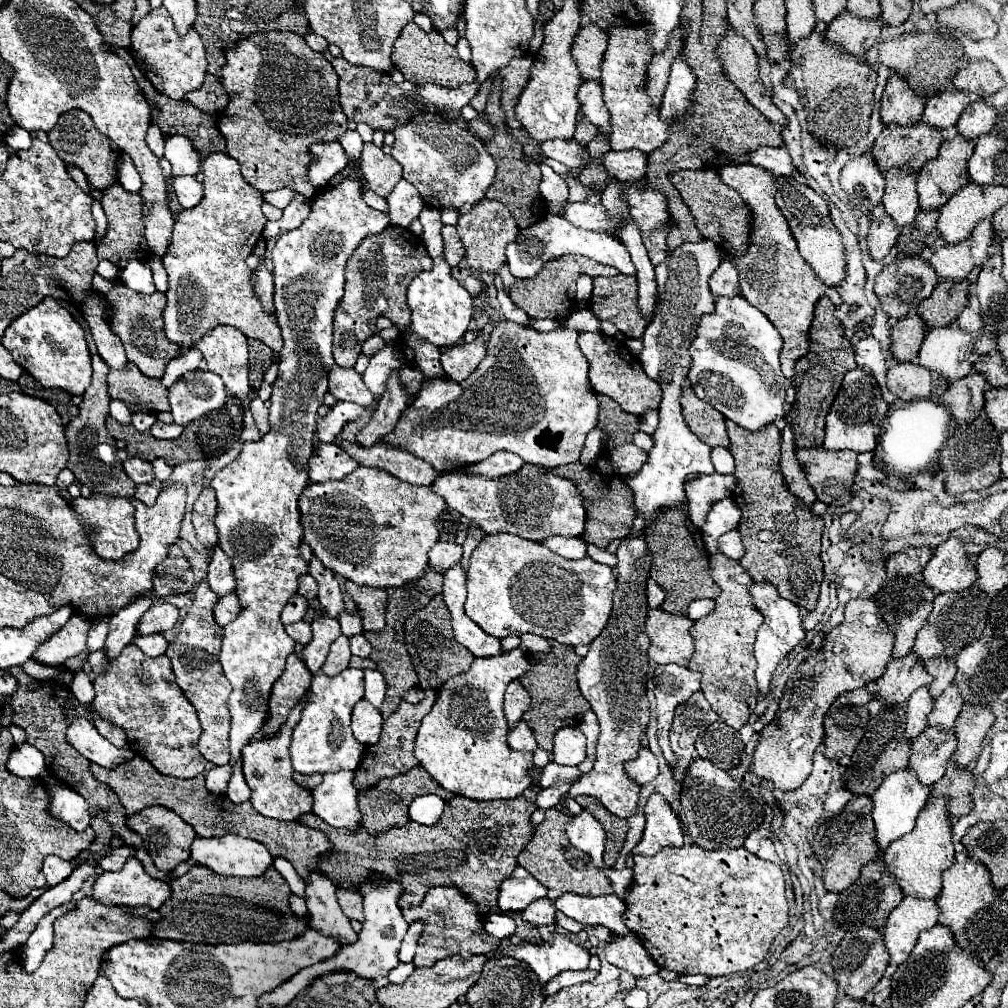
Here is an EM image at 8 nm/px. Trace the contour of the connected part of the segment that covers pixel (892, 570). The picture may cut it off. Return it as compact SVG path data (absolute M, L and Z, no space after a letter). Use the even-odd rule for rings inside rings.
M907 546L905 550L887 558L887 574L895 576L895 574L923 572L927 562L931 560L931 554L933 554L933 550L929 546L921 546L921 548Z

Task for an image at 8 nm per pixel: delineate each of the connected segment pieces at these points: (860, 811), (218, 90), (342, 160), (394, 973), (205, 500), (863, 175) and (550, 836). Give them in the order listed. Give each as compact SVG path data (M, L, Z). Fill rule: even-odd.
M857 794L853 796L853 800L847 802L841 814L835 814L819 826L813 840L813 850L819 856L825 870L825 890L843 892L847 886L855 882L855 878L859 878L861 868L879 856L879 846L875 846L875 824L871 822L871 806L871 796Z
M207 74L203 86L189 92L185 98L205 114L219 114L223 108L227 108L227 102L229 102L229 96L223 84L213 74Z
M339 142L311 146L313 164L309 166L309 180L315 188L327 186L327 182L347 166L347 156Z
M399 964L397 968L393 968L393 970L389 972L389 982L391 982L391 984L403 984L413 970L415 970L413 964Z
M205 488L193 506L193 526L197 530L197 538L207 546L209 554L211 554L211 546L217 544L217 530L213 524L215 514L217 514L215 490Z
M871 152L851 158L841 170L841 186L849 192L855 208L869 214L883 198L885 176Z
M549 808L545 812L545 820L539 826L535 826L535 834L533 834L531 842L519 854L519 858L517 858L519 864L523 868L527 868L529 874L539 878L539 882L543 886L547 886L549 890L561 892L561 894L565 894L565 892L575 892L575 894L583 894L583 896L613 894L611 882L603 874L603 870L593 866L589 856L585 856L583 852L579 852L571 846L567 834L565 834L567 824L569 824L569 816L557 812L555 808Z

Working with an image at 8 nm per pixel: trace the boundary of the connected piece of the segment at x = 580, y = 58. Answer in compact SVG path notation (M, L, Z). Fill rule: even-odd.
M587 24L575 36L573 58L583 74L583 80L599 80L599 62L603 60L603 50L607 50L607 32L597 24Z

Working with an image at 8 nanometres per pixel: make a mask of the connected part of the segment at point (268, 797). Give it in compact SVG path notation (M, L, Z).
M305 698L291 710L287 718L287 722L283 724L283 728L279 730L277 736L273 738L261 738L261 740L253 740L247 748L243 748L243 774L245 774L245 782L251 788L251 804L253 808L269 818L275 820L297 820L299 814L307 814L311 812L313 800L311 800L311 792L297 786L293 782L293 768L291 768L291 758L289 758L289 742L291 742L291 732L293 726L299 722L301 716L301 708L305 704Z

